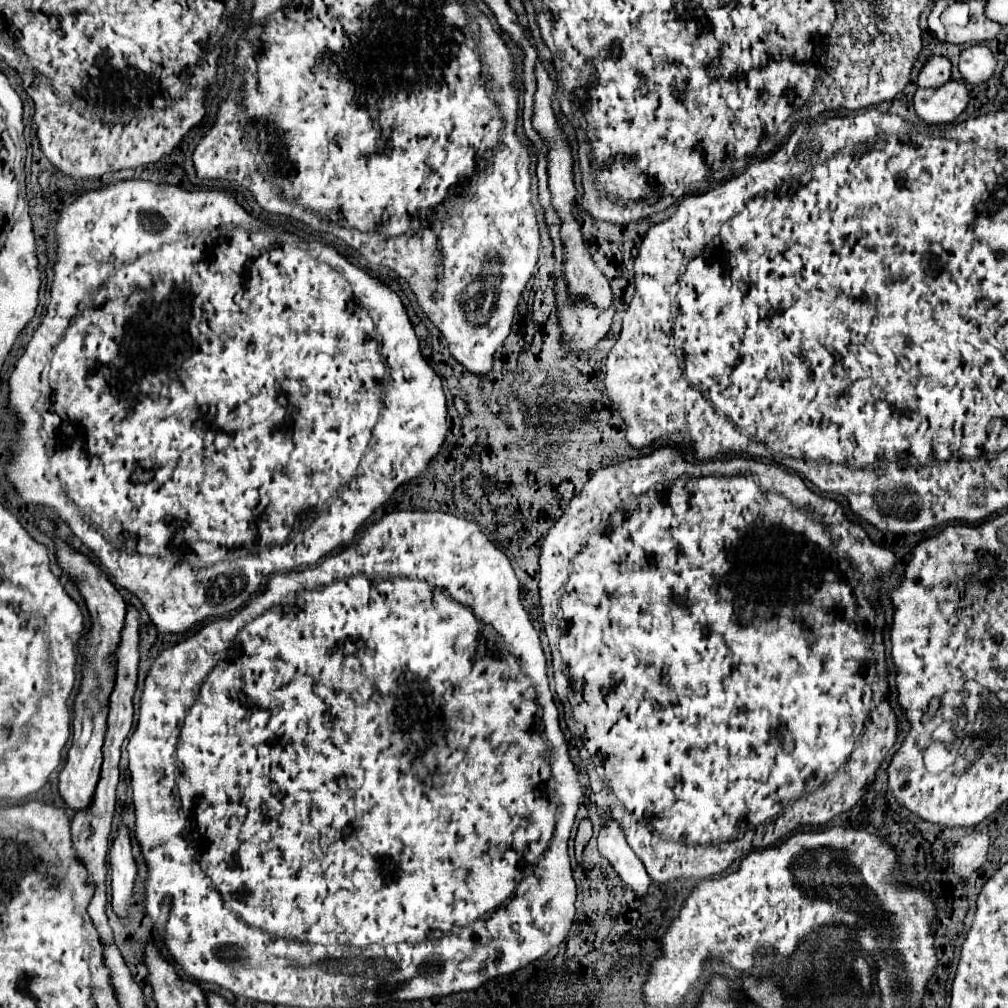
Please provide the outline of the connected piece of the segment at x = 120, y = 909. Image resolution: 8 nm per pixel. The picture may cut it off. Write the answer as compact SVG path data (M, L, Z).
M120 824L108 852L110 868L112 868L112 906L116 916L128 918L130 914L130 896L132 884L136 878L136 866L130 846L130 830L126 824Z

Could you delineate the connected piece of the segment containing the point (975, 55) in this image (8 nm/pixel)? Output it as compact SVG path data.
M982 44L970 46L960 54L958 70L968 84L980 84L988 80L994 74L994 68L996 68L994 54L990 52L990 48Z

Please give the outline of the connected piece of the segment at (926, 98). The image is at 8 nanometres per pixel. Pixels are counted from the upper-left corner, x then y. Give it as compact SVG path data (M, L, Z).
M954 80L942 88L924 90L918 88L914 94L914 110L928 124L954 122L968 104L968 88Z

